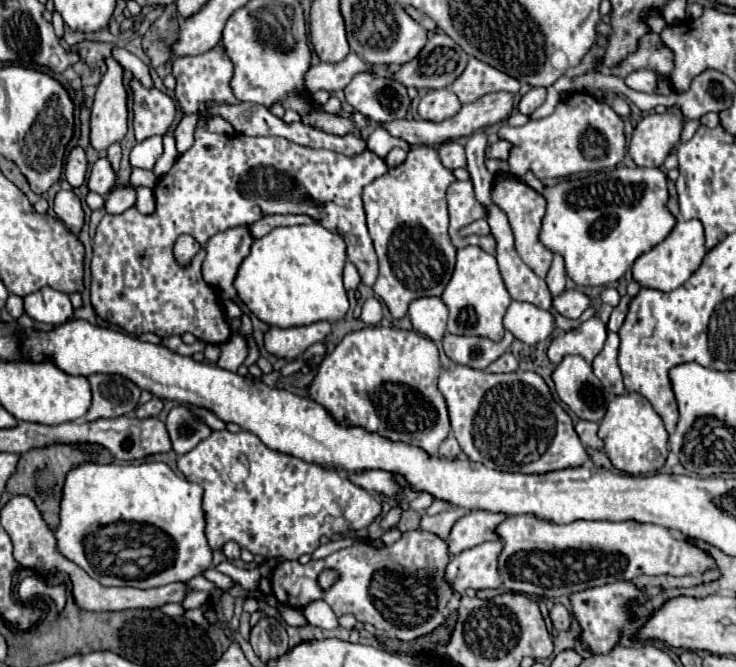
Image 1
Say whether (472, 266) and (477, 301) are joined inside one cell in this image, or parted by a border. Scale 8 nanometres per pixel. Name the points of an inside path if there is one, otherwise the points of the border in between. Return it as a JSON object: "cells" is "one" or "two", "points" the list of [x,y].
{"cells":"one","points":[[476,280]]}

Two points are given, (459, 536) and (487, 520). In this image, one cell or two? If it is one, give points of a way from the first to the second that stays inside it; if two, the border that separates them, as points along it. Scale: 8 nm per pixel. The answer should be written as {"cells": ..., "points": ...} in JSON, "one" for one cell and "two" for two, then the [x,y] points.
{"cells":"one","points":[[460,540]]}

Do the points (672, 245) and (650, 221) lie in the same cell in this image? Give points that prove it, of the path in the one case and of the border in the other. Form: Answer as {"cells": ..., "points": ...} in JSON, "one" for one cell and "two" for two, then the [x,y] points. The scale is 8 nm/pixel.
{"cells":"two","points":[[632,271],[633,264],[635,264],[637,258],[663,242],[671,233],[679,218]]}

